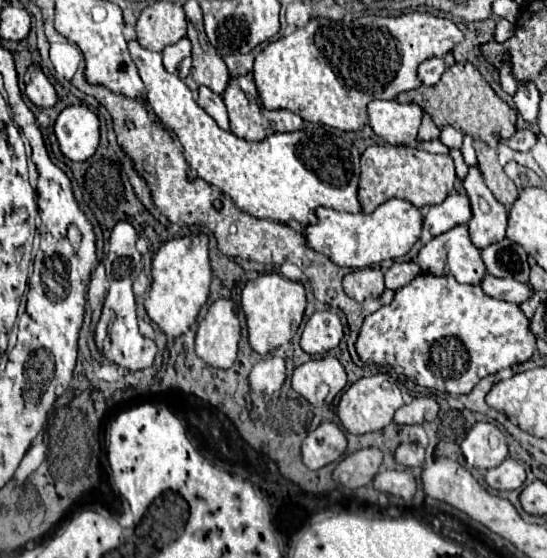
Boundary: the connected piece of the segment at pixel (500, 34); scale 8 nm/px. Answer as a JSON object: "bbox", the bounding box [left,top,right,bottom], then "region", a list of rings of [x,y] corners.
{"bbox":[495,20,513,42],"region":[[[497,20],[497,30],[495,30],[495,40],[497,42],[509,40],[511,32],[513,32],[513,24],[509,24],[507,20]]]}

